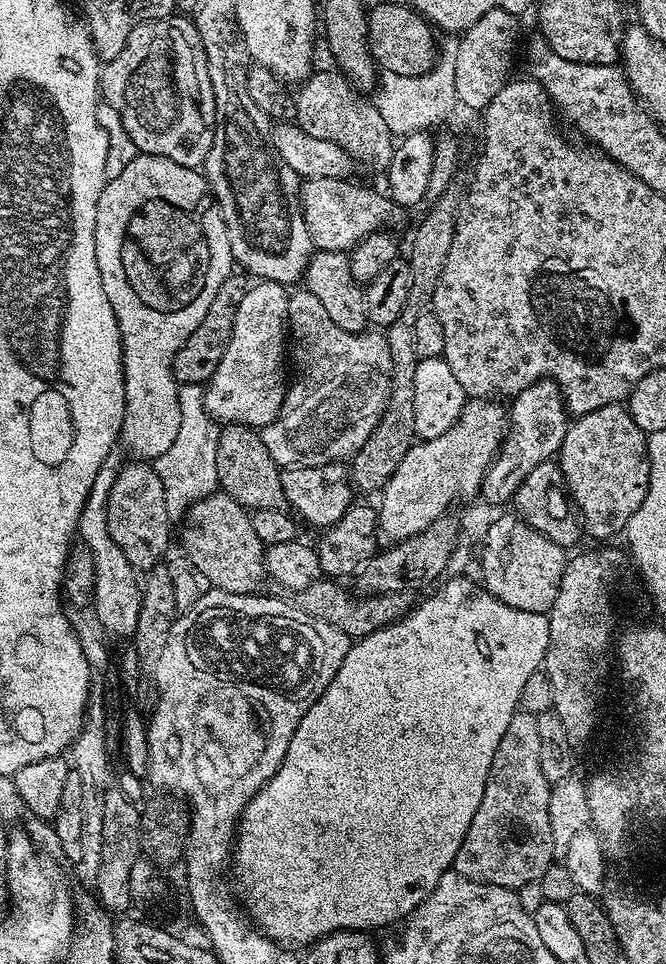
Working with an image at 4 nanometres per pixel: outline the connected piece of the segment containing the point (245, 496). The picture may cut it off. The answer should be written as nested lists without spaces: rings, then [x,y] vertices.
[[[245,424],[223,425],[218,438],[216,465],[219,491],[234,498],[234,502],[238,502],[243,508],[249,510],[288,508],[286,494],[282,490],[280,477],[282,469],[274,462],[274,458],[270,458],[270,450],[266,450],[266,442],[262,442],[257,429],[247,428]]]

